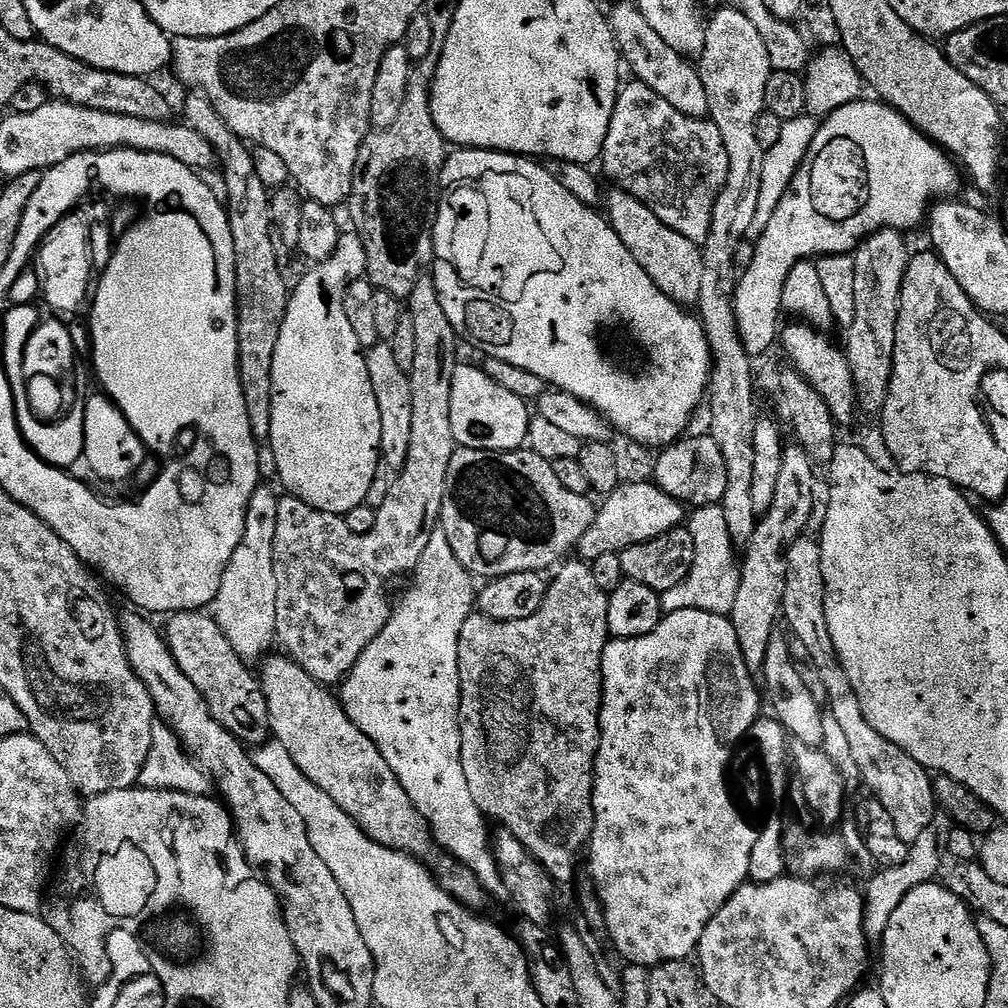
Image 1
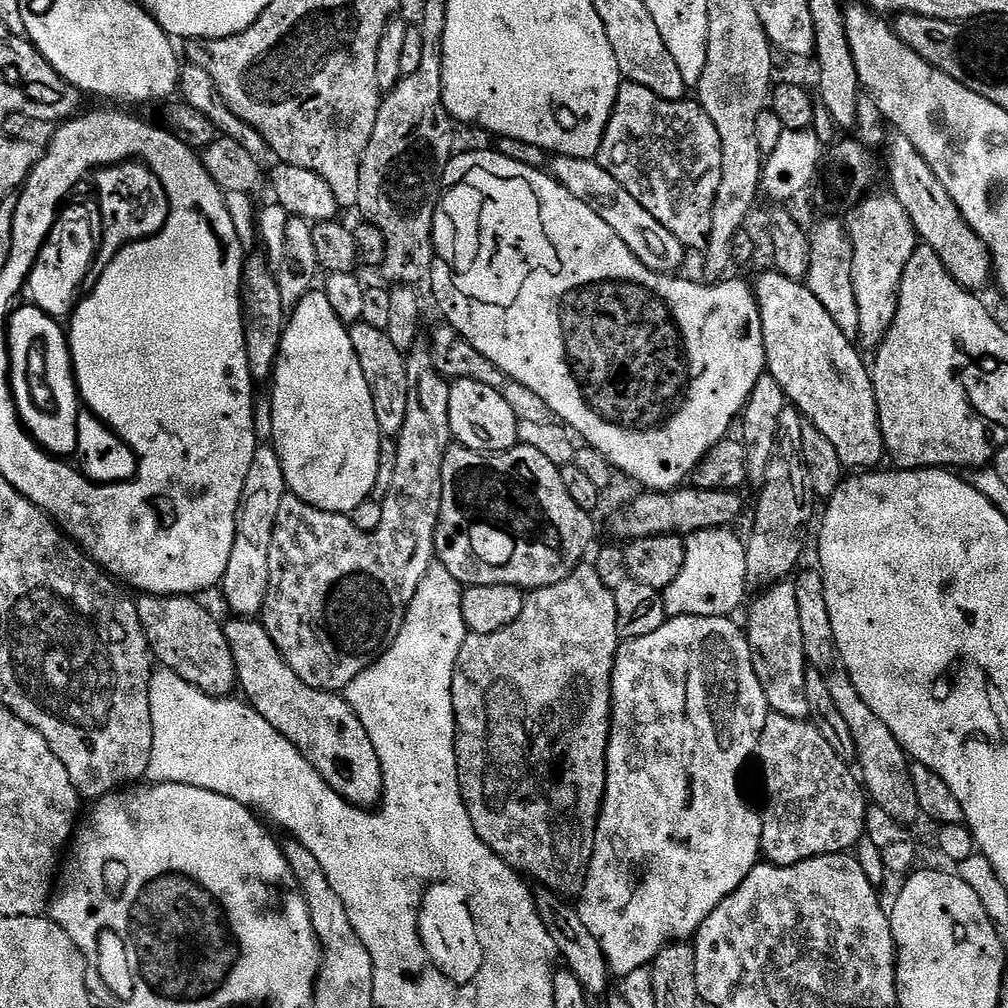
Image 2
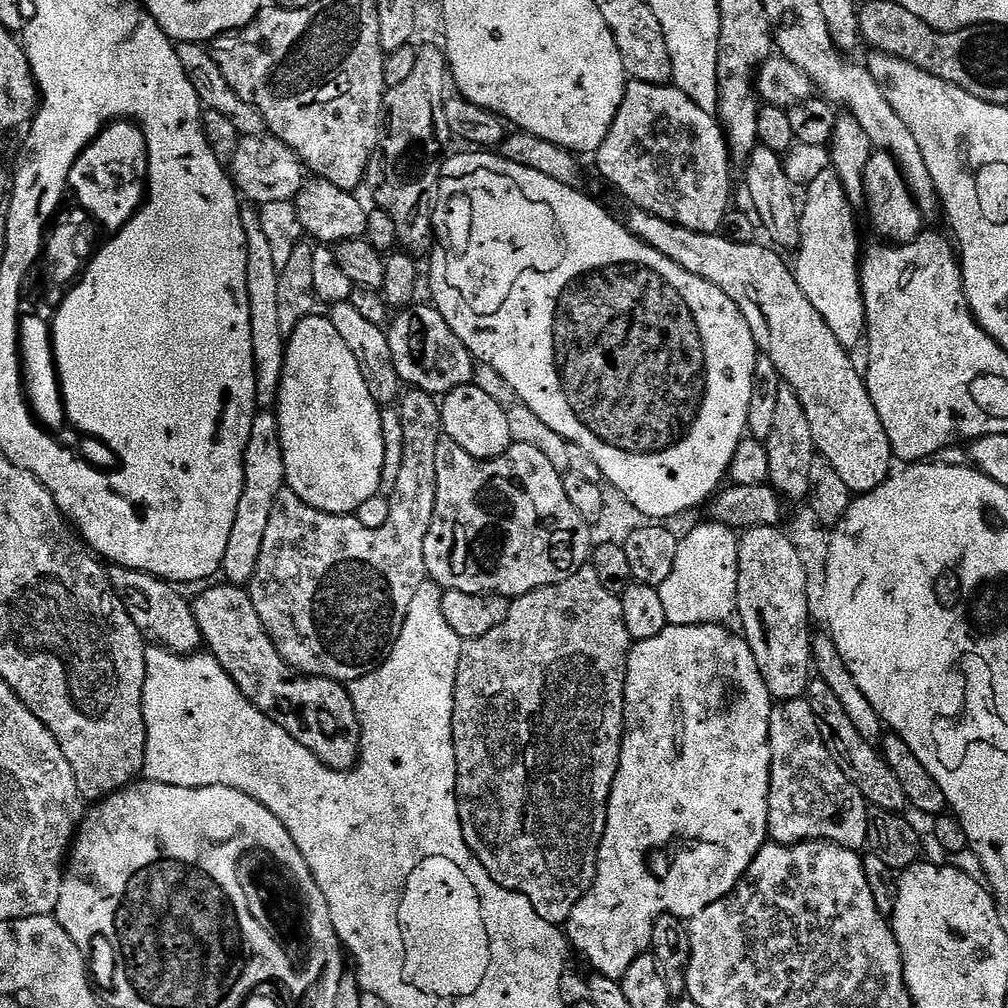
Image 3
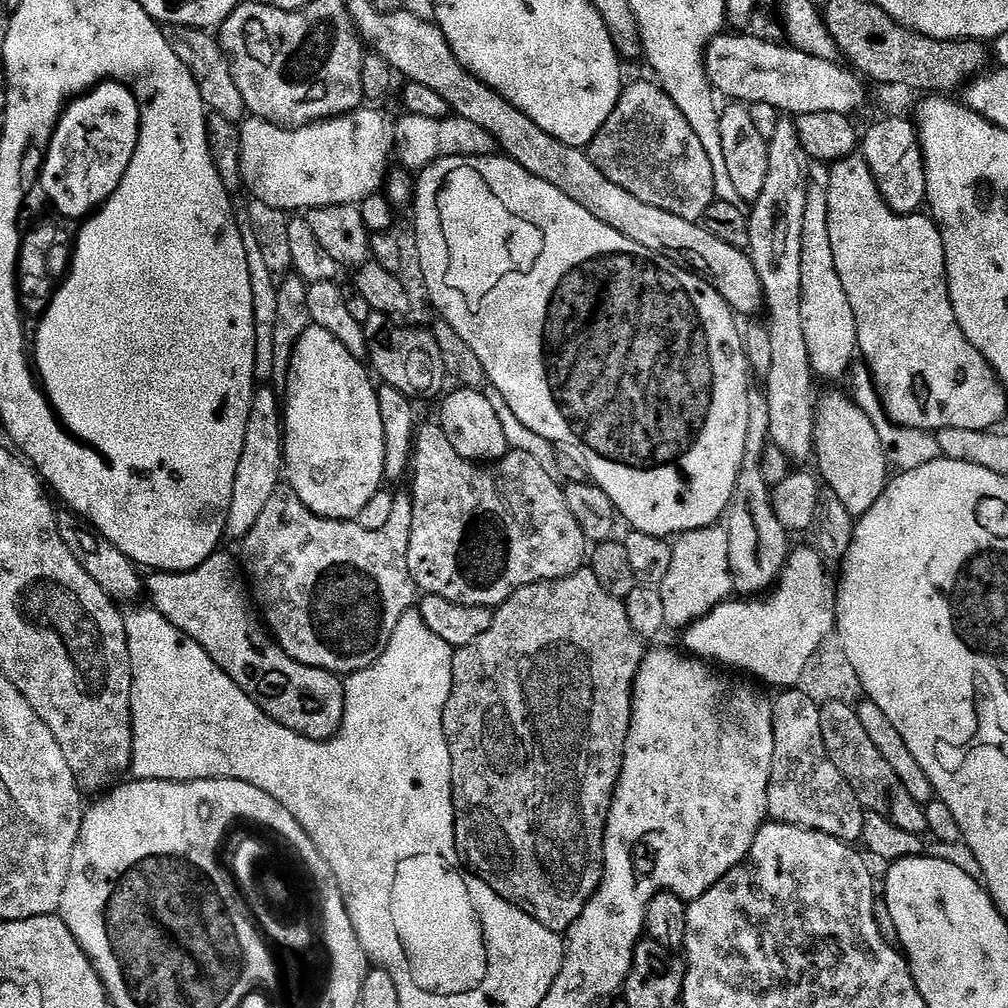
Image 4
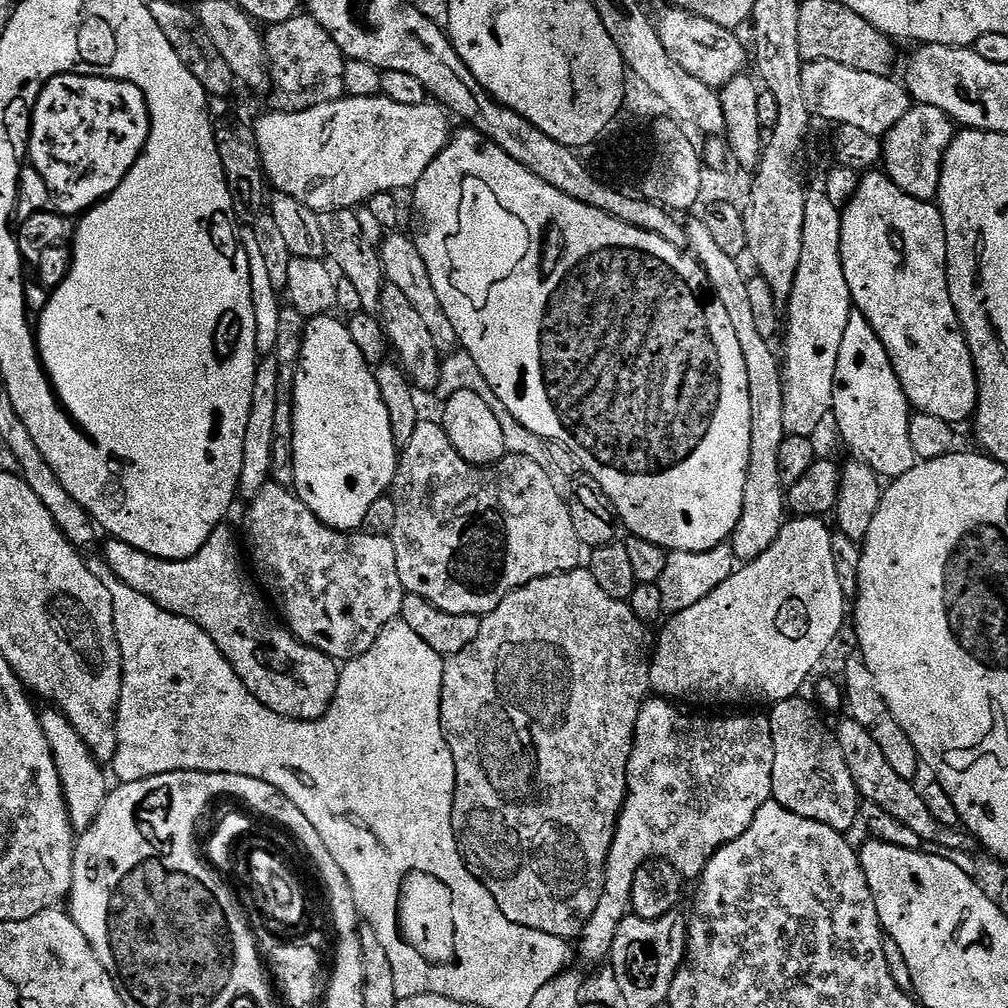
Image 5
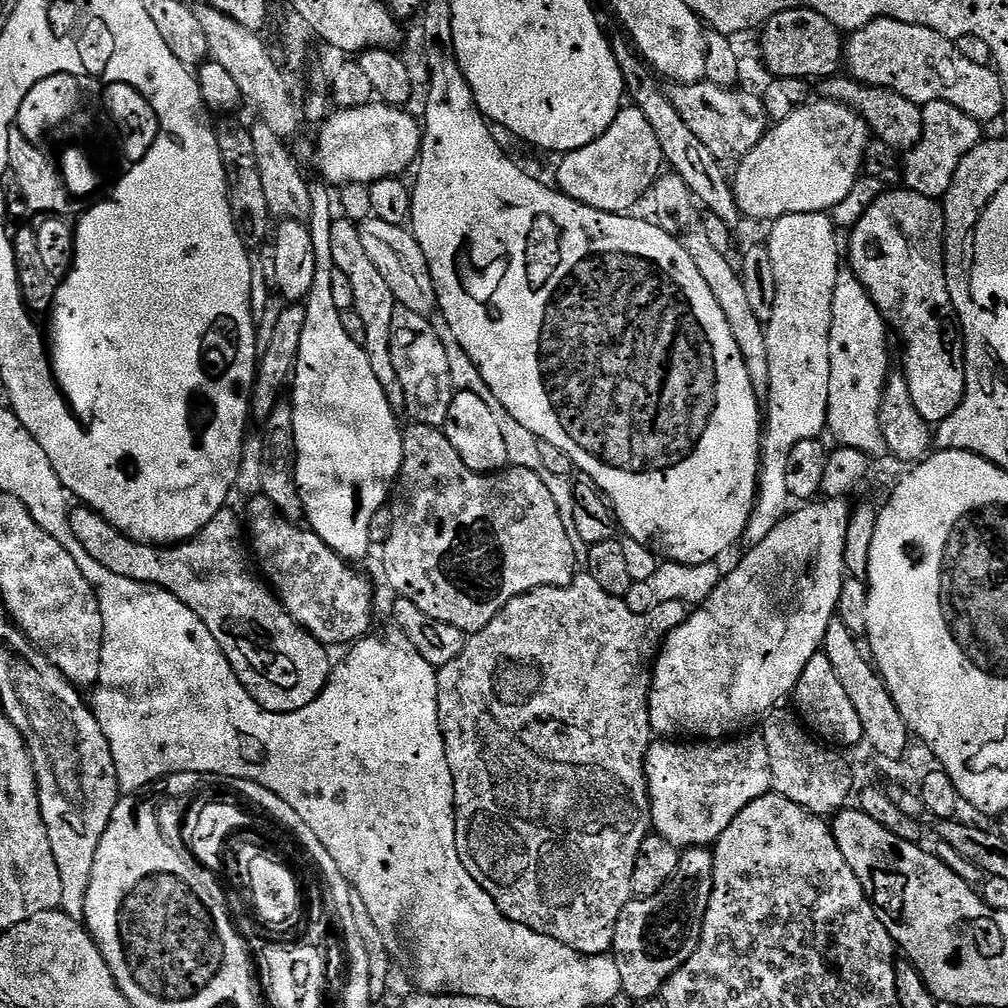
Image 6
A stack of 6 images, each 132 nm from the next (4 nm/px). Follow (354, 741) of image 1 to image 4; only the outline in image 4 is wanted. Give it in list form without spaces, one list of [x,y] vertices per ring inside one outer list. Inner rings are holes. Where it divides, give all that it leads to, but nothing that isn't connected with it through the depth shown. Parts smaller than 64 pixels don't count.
[[[217,550],[202,566],[189,572],[157,572],[147,577],[146,592],[152,595],[151,603],[156,611],[172,623],[178,630],[185,632],[220,669],[235,682],[248,697],[260,707],[271,720],[294,730],[311,740],[331,740],[342,726],[344,717],[344,680],[335,672],[327,672],[314,666],[290,659],[271,631],[266,627],[259,611],[250,599],[250,588],[242,575],[241,569],[232,561],[232,556],[225,550]]]

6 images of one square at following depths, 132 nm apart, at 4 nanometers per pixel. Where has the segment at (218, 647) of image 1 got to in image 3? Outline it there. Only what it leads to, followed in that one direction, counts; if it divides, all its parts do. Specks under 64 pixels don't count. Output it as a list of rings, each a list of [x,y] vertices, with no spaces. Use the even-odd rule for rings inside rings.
[[[115,566],[109,567],[106,573],[110,586],[116,591],[117,598],[124,601],[124,607],[128,609],[134,626],[138,626],[145,641],[167,648],[169,652],[177,652],[180,656],[195,653],[201,647],[200,631],[192,617],[189,601],[184,601],[169,581],[138,570]]]

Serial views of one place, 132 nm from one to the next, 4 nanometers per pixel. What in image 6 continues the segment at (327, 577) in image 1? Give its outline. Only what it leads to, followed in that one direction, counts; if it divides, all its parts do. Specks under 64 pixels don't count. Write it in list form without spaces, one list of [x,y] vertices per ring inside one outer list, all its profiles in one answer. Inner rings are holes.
[[[263,495],[253,496],[247,501],[248,520],[246,516],[246,536],[250,541],[250,552],[273,592],[283,602],[299,624],[304,627],[314,639],[325,646],[344,644],[351,646],[357,640],[364,639],[373,631],[372,628],[372,584],[360,572],[355,572],[353,565],[343,560],[337,552],[330,550],[318,538],[318,534],[307,526],[292,523],[276,508],[274,502]]]

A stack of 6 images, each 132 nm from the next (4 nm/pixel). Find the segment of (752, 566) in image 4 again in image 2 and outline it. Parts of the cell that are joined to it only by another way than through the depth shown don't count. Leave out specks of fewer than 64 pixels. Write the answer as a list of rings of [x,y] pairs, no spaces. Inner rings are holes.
[[[777,582],[765,587],[764,592],[752,605],[749,603],[746,635],[750,646],[750,658],[754,662],[754,674],[758,674],[758,682],[762,682],[762,694],[766,694],[766,702],[772,712],[782,714],[786,718],[808,720],[810,702],[806,702],[806,674],[810,667],[806,658],[806,650],[802,642],[802,622],[798,622],[798,598],[796,586],[792,582]]]

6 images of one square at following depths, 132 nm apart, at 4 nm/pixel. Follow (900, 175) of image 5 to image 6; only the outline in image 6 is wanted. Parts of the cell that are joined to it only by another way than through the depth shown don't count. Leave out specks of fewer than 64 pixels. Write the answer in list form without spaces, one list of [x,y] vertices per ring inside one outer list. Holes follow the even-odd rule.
[[[939,100],[938,102],[930,102],[923,105],[924,110],[924,129],[922,130],[922,138],[912,148],[907,149],[905,158],[902,160],[902,172],[904,168],[904,184],[903,187],[910,192],[917,192],[923,196],[933,198],[942,198],[950,190],[950,182],[954,182],[954,174],[958,170],[960,160],[966,158],[966,154],[970,154],[970,150],[974,150],[974,146],[978,146],[982,139],[981,121],[970,118],[962,110],[958,110],[954,106],[950,106],[946,102]]]

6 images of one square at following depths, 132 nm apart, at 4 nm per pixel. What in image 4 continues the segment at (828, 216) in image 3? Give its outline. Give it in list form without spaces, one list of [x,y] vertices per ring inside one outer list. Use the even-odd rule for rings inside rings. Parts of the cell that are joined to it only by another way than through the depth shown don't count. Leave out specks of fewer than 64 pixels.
[[[813,183],[808,190],[806,198],[806,218],[804,219],[804,269],[802,270],[802,290],[804,293],[804,301],[802,302],[802,330],[806,334],[806,350],[810,350],[810,362],[812,363],[812,371],[817,377],[820,376],[824,380],[840,380],[848,372],[848,367],[852,364],[852,358],[856,358],[858,354],[858,345],[856,342],[856,323],[854,322],[854,310],[850,310],[850,302],[846,298],[846,290],[842,290],[842,282],[836,273],[834,266],[834,250],[830,250],[830,226],[828,225],[828,190],[823,183]]]

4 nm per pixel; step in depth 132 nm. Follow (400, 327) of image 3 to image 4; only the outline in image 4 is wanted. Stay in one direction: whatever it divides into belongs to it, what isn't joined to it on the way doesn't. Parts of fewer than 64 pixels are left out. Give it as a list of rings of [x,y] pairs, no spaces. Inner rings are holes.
[[[372,312],[369,320],[363,321],[364,334],[366,336],[366,346],[369,357],[369,363],[373,373],[383,383],[394,386],[395,389],[401,390],[407,396],[416,398],[424,396],[430,392],[436,391],[447,379],[444,371],[442,353],[438,347],[437,339],[434,334],[427,328],[391,328],[390,317],[381,312]]]

